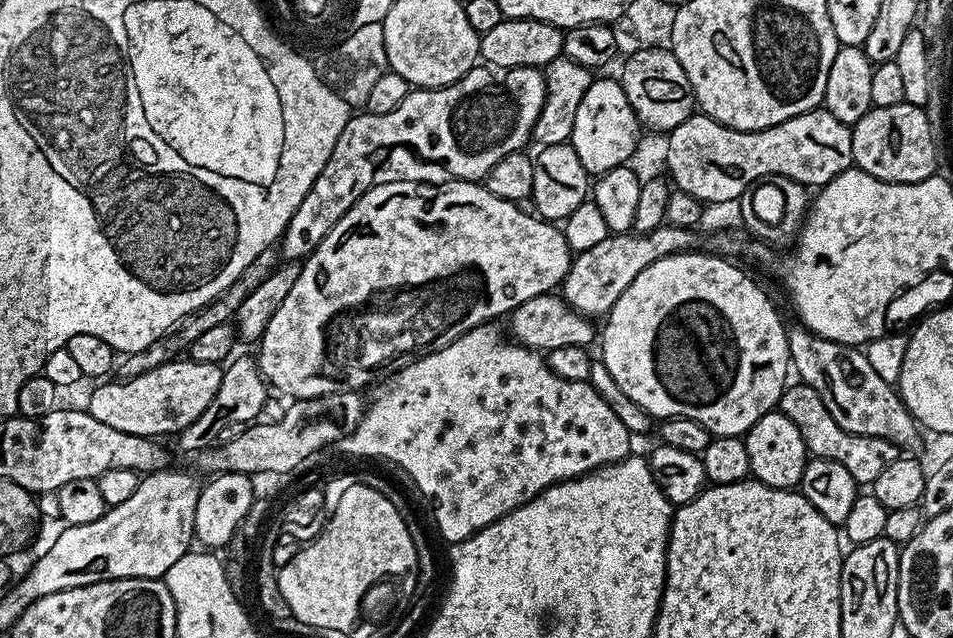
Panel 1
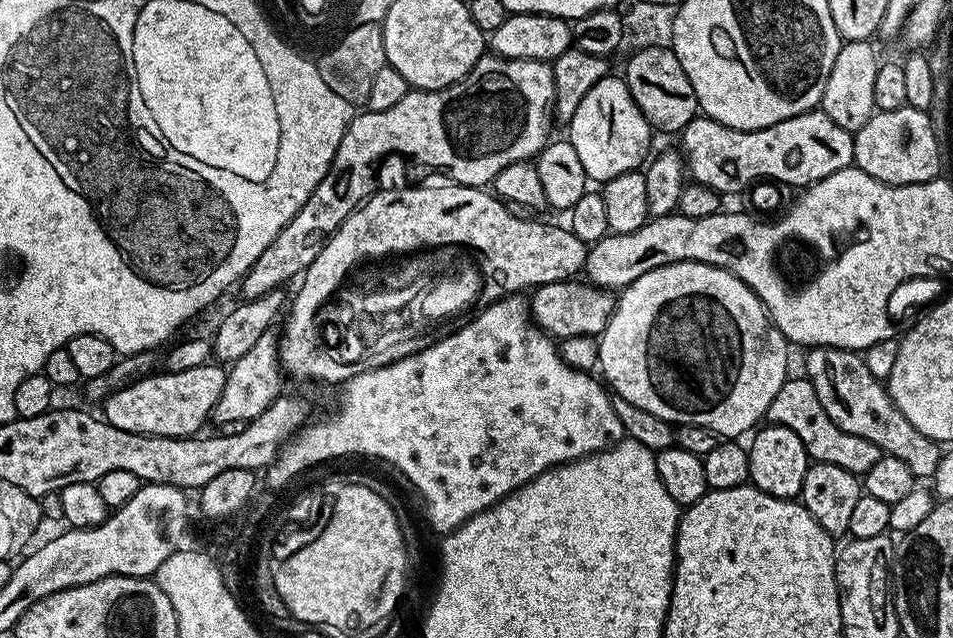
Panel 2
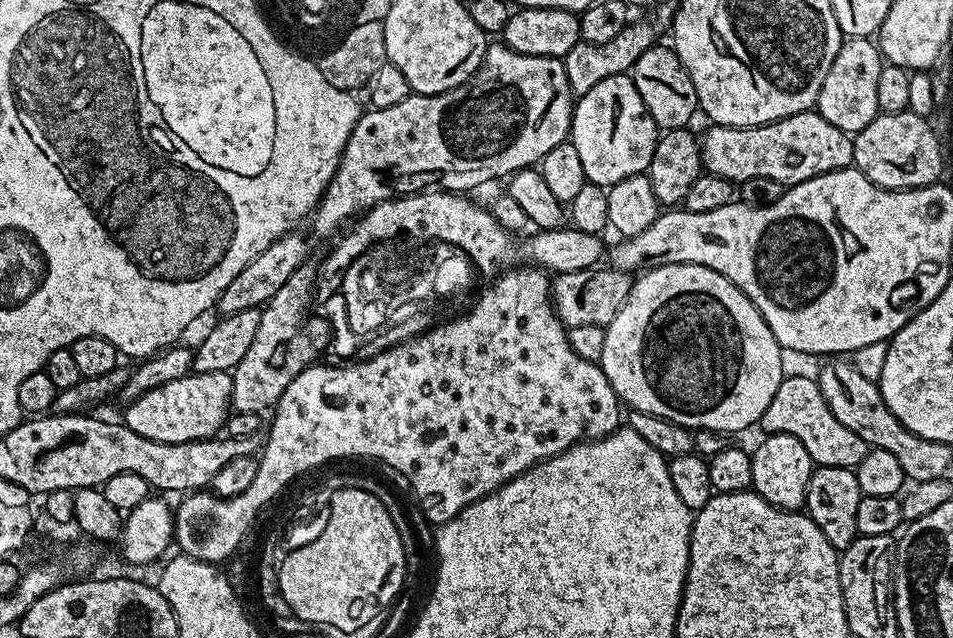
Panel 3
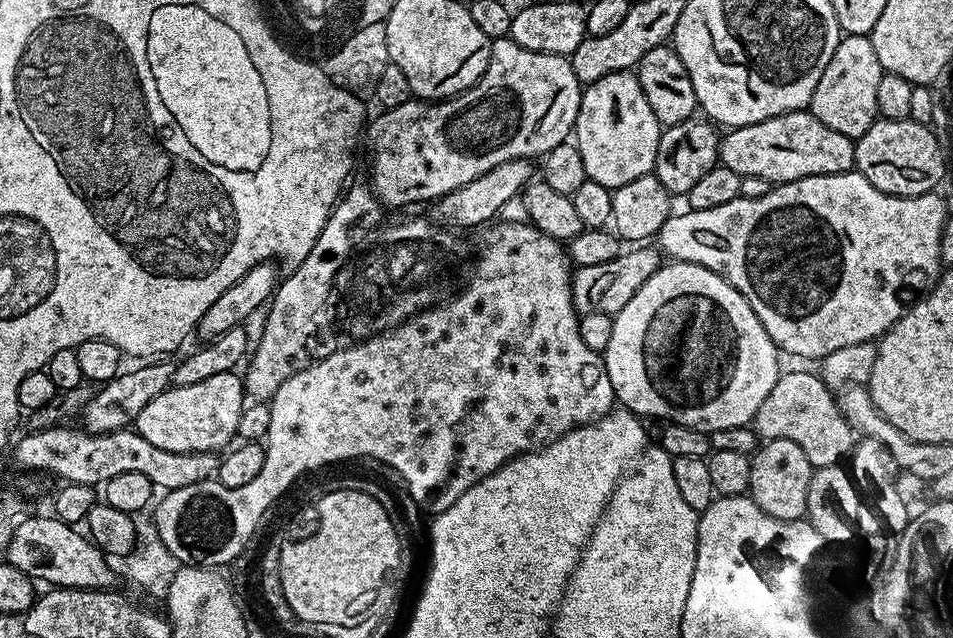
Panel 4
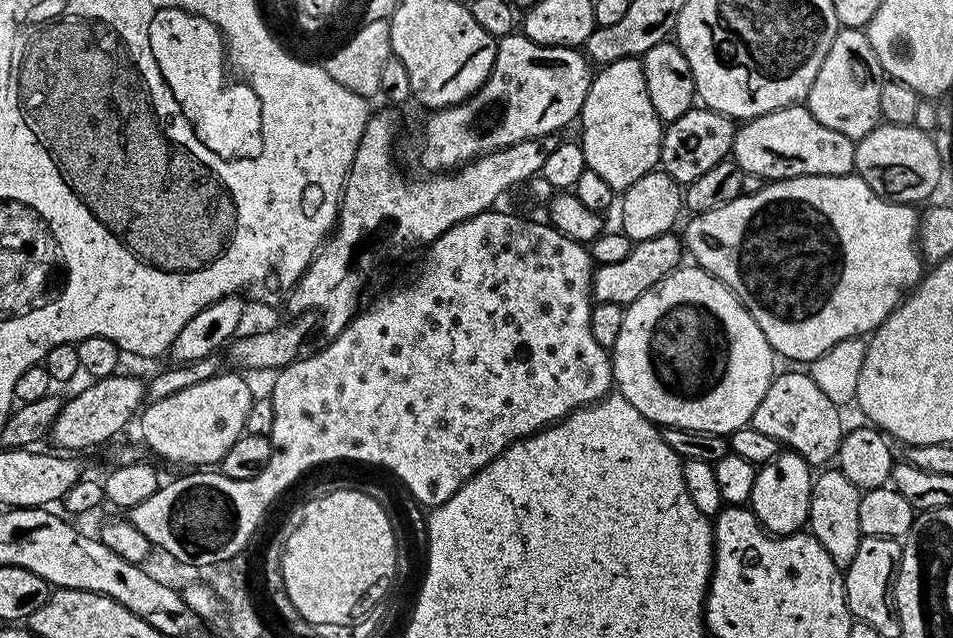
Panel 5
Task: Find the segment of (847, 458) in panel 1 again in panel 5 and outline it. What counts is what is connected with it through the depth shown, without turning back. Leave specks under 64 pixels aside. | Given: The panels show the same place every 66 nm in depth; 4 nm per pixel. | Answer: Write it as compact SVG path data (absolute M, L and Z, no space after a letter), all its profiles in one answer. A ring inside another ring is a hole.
M807 371L783 372L772 377L766 395L762 402L758 402L758 410L754 410L750 426L774 438L785 449L801 456L807 464L819 466L827 460L835 461L836 451L846 435L846 427L840 421L841 409L830 402L822 390L818 390L814 378L810 378Z

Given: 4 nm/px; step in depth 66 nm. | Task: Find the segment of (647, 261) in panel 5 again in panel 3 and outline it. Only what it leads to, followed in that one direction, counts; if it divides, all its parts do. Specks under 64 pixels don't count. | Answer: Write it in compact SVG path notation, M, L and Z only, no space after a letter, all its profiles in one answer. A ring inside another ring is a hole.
M597 266L586 270L561 272L551 277L552 307L565 328L574 326L607 326L622 310L634 283L633 273L623 272L620 268Z

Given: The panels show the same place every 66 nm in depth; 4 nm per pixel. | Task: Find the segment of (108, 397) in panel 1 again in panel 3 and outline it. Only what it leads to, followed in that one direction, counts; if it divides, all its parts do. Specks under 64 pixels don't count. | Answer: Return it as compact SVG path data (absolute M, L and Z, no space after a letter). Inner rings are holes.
M192 372L189 375L178 378L176 381L166 382L160 388L150 389L139 398L127 405L122 422L134 434L142 434L142 438L154 438L154 442L194 442L195 440L207 440L215 437L225 427L225 420L230 415L232 403L232 377L227 372L218 374L198 374Z

